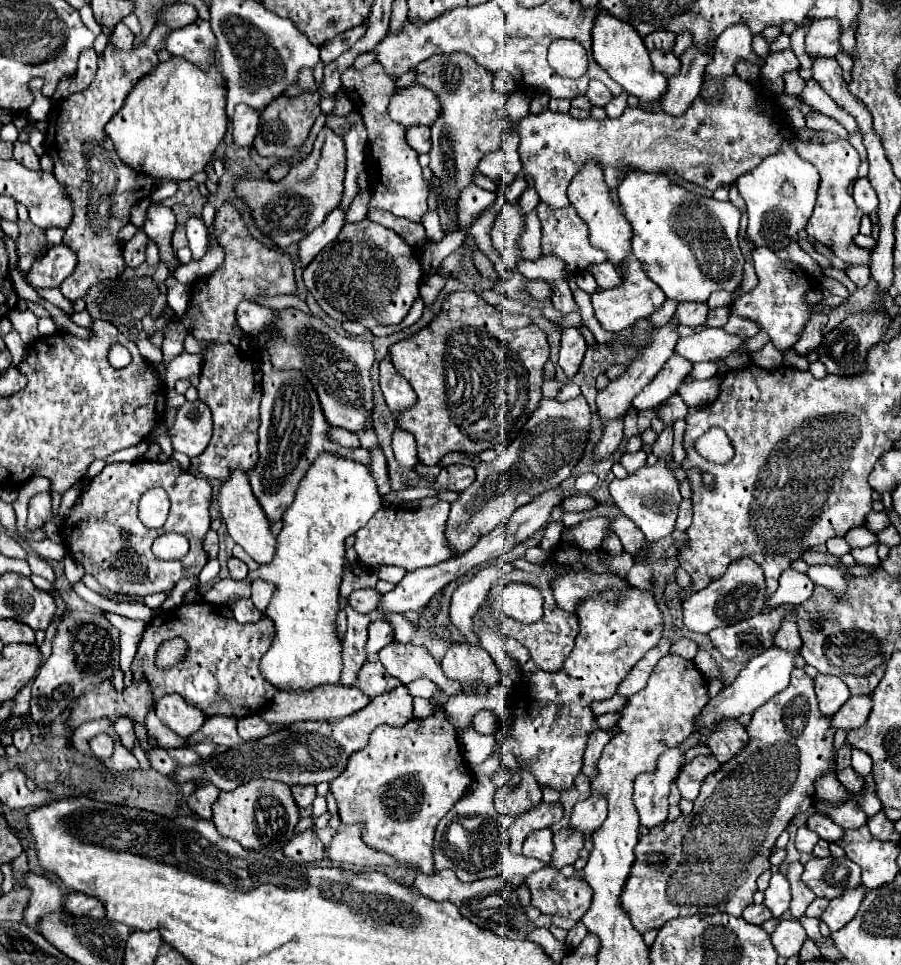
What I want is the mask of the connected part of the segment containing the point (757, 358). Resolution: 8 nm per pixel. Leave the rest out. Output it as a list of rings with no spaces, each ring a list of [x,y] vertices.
[[[766,342],[766,346],[764,346],[760,352],[750,354],[750,358],[754,360],[756,366],[766,368],[766,370],[776,370],[776,368],[780,368],[780,366],[782,366],[782,360],[784,360],[782,352],[778,352],[772,342]]]

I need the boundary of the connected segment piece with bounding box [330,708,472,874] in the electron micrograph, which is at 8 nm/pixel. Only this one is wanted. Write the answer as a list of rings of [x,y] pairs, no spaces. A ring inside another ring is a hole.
[[[444,708],[442,714],[410,720],[402,728],[378,726],[368,746],[354,752],[346,770],[330,782],[342,824],[362,824],[366,846],[386,852],[422,874],[434,872],[432,840],[436,824],[468,794],[470,786],[472,772],[460,754],[454,726]]]

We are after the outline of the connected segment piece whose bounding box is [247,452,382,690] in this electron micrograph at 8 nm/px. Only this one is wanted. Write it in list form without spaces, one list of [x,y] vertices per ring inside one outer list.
[[[322,452],[308,468],[306,476],[300,480],[296,498],[282,516],[282,532],[276,538],[276,552],[272,562],[260,564],[258,570],[249,571],[250,581],[262,578],[274,584],[274,596],[268,604],[266,616],[274,620],[276,636],[270,650],[260,660],[260,672],[280,690],[308,690],[322,684],[336,684],[342,672],[342,642],[336,636],[334,618],[338,612],[338,590],[344,570],[344,538],[356,534],[382,506],[376,482],[364,464],[350,458]]]

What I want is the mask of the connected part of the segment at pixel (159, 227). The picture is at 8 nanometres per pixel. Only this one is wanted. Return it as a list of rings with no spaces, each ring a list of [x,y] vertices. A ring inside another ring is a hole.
[[[150,204],[148,212],[146,212],[146,222],[144,222],[144,232],[148,234],[148,238],[152,238],[158,248],[160,248],[160,260],[166,262],[170,266],[170,274],[176,268],[176,260],[174,260],[174,250],[172,250],[172,232],[176,228],[176,216],[172,212],[172,208],[164,206],[164,204]]]

